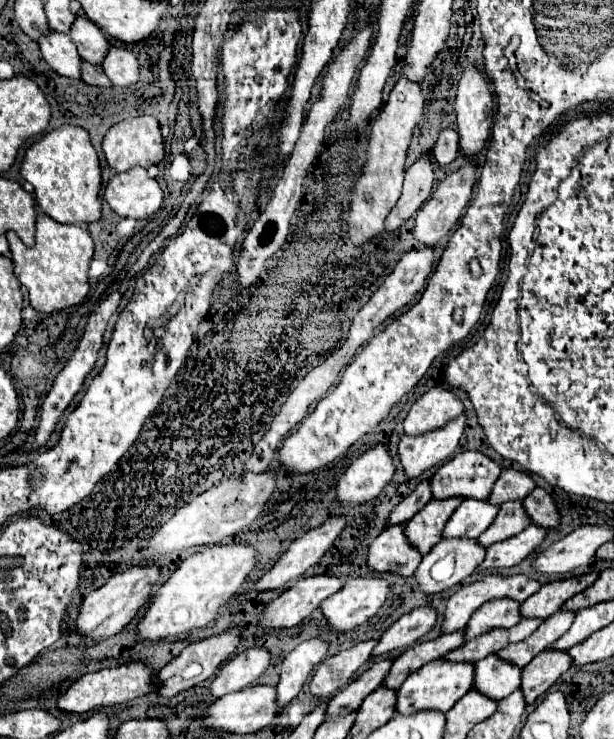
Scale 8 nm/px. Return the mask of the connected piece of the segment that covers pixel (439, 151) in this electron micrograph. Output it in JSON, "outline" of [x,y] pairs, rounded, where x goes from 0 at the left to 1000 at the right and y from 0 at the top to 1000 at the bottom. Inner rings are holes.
{"outline":[[[723,175],[713,185],[704,207],[717,226],[736,221],[746,212],[746,180],[739,175]]]}

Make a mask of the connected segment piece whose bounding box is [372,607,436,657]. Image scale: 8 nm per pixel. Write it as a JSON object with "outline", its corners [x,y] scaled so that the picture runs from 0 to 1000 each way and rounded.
{"outline":[[[700,821],[674,824],[661,832],[655,832],[642,846],[635,846],[625,859],[619,862],[616,873],[606,881],[606,889],[645,881],[645,878],[661,878],[674,873],[687,859],[694,859],[704,848],[710,846],[710,827]]]}

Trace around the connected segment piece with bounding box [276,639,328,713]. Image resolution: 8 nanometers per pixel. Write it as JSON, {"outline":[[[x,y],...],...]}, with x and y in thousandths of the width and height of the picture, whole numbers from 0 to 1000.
{"outline":[[[505,865],[466,886],[466,892],[456,900],[459,903],[456,905],[456,922],[450,927],[453,965],[489,938],[489,932],[498,924],[508,905],[524,892],[531,892],[531,881],[534,881],[534,873],[528,867]]]}

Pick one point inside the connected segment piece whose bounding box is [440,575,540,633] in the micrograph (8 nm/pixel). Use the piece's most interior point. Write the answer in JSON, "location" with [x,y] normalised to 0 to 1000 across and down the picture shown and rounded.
{"location":[761,811]}

